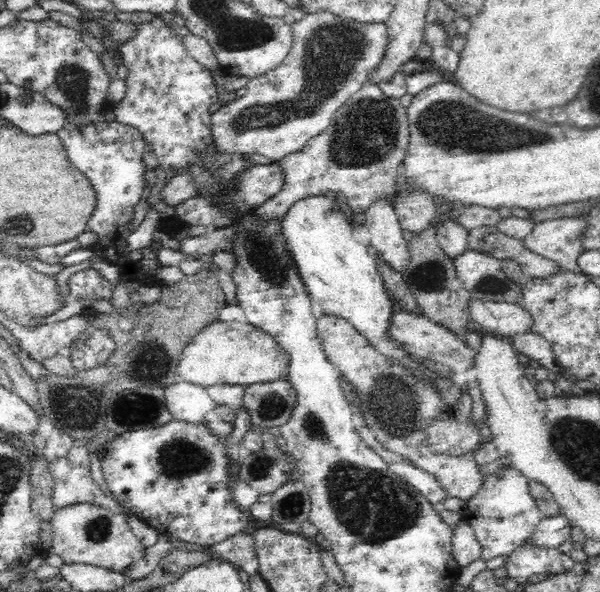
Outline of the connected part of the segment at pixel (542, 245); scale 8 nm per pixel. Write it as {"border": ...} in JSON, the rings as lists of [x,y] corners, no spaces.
{"border":[[[564,217],[535,223],[532,230],[521,240],[526,250],[546,260],[551,260],[564,269],[580,271],[578,258],[581,250],[583,218]]]}

